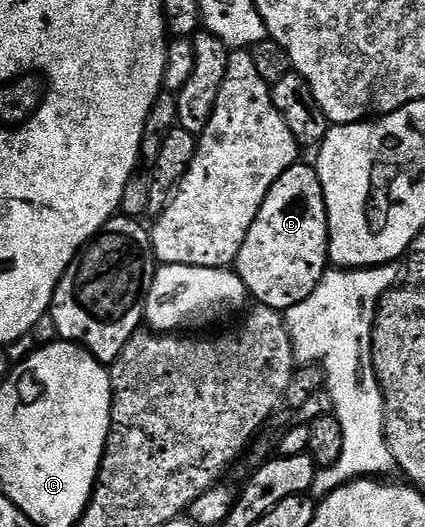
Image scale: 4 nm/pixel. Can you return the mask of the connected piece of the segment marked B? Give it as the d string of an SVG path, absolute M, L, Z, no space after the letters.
M311 164L291 165L270 187L235 259L234 272L259 304L286 311L316 290L329 265L328 208L320 176Z

